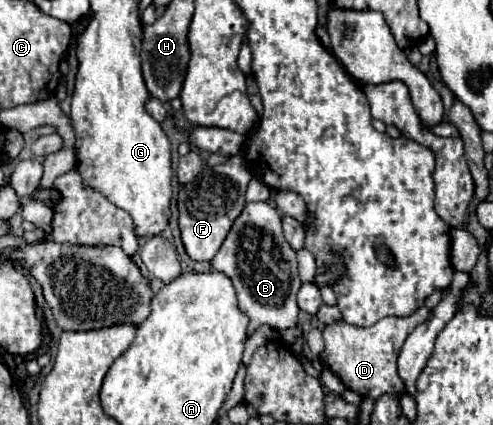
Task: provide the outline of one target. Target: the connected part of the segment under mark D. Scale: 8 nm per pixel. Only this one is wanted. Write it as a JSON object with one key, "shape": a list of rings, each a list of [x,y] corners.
{"shape":[[[420,307],[410,317],[384,317],[370,327],[348,325],[344,319],[340,319],[332,325],[326,325],[322,331],[326,339],[326,349],[322,351],[320,361],[326,363],[328,369],[340,377],[346,389],[358,393],[360,397],[370,397],[376,401],[384,393],[398,395],[404,391],[404,381],[400,379],[396,369],[398,353],[408,333],[412,333],[416,325],[426,321],[428,315],[430,315],[430,309]]]}

